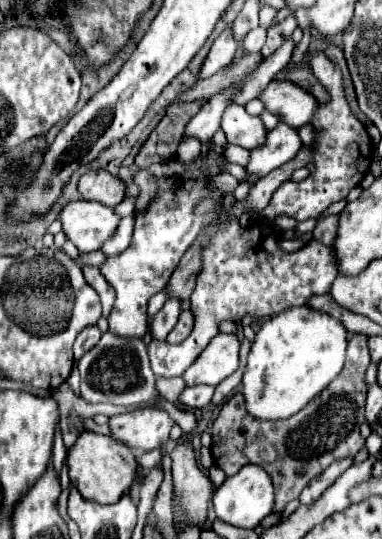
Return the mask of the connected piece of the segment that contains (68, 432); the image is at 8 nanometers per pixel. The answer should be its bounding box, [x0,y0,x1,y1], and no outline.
[52,384,128,448]

